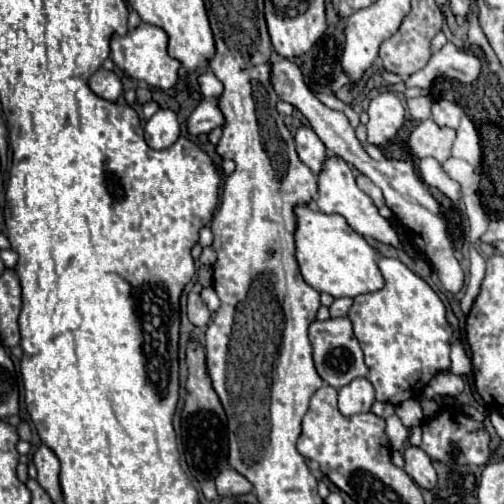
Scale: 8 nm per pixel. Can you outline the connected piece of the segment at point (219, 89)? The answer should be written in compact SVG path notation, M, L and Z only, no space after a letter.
M211 71L199 75L199 87L201 87L201 93L205 99L219 97L223 93L223 83Z

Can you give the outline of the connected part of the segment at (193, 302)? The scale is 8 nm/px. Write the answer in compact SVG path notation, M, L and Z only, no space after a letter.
M189 293L187 297L187 313L189 313L189 321L195 325L195 327L205 327L211 319L211 313L207 309L207 305L203 303L203 299L199 297L199 293Z

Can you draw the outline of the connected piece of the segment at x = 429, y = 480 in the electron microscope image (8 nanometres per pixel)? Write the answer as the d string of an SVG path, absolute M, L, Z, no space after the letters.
M411 445L405 449L405 473L411 475L411 479L423 489L433 491L437 487L437 473L423 449L415 449Z

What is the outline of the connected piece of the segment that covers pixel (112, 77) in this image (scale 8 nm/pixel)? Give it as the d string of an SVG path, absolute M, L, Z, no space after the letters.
M99 69L97 73L93 73L89 79L89 87L95 95L107 101L117 101L119 95L123 93L121 79L113 71L107 71L107 69Z

